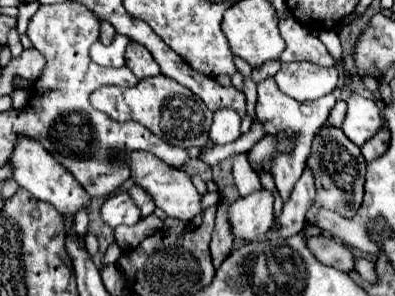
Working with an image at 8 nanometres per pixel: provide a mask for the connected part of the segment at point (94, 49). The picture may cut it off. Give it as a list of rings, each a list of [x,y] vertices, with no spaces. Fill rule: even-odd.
[[[117,34],[115,36],[115,40],[109,44],[109,46],[105,46],[105,44],[101,44],[99,40],[91,46],[91,58],[97,62],[97,64],[101,64],[101,66],[113,66],[113,68],[121,68],[121,66],[125,66],[125,60],[123,60],[123,52],[125,52],[125,46],[127,46],[127,42],[131,42],[129,38],[125,38],[125,36],[121,36],[121,34]]]

